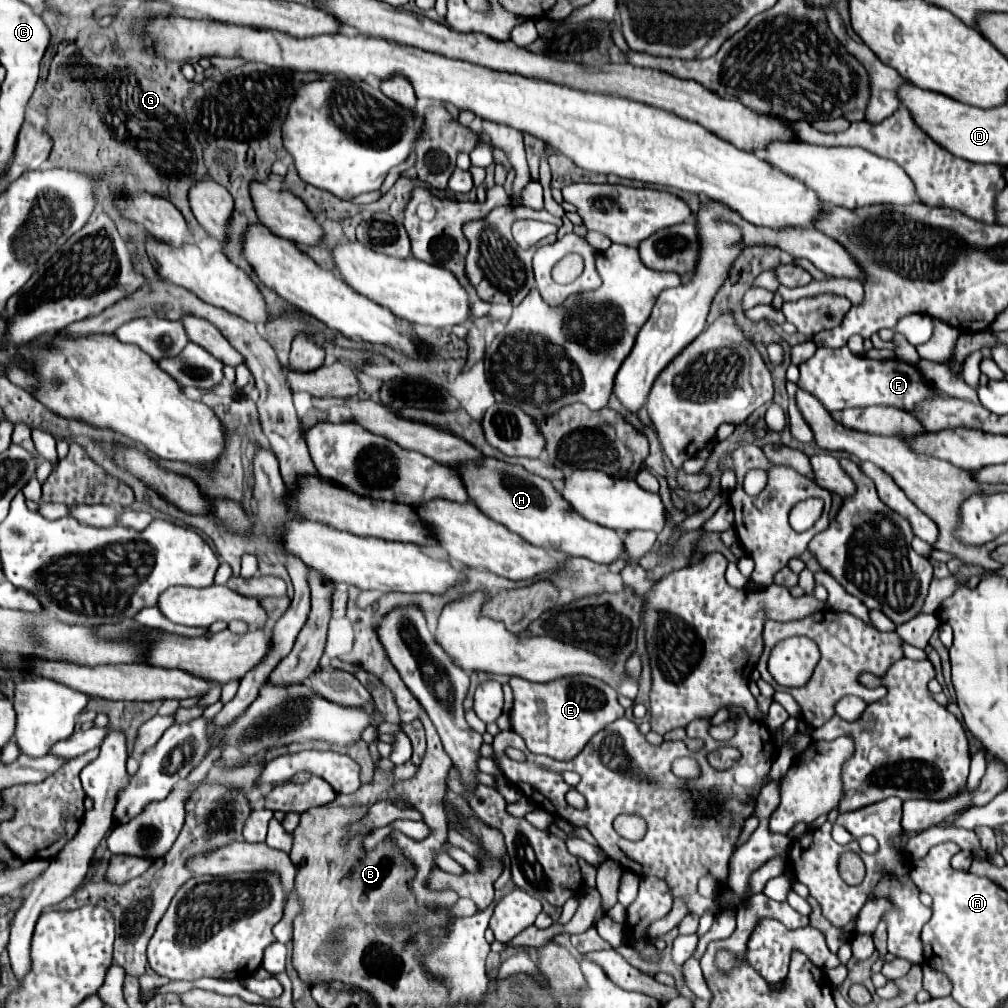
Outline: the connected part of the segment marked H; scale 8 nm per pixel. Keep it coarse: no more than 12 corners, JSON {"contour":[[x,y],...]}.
{"contour":[[525,468],[459,470],[471,502],[527,542],[599,564],[627,558]]}

